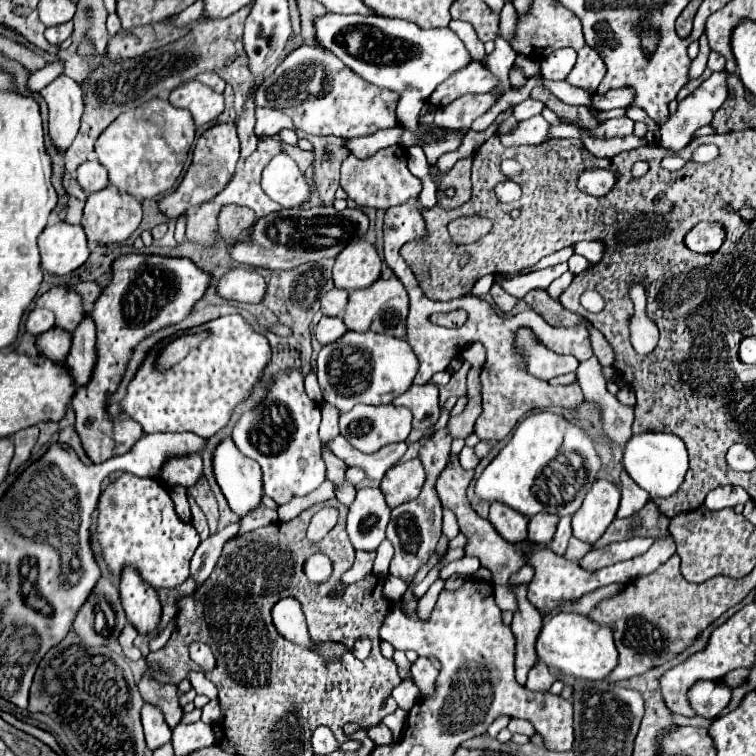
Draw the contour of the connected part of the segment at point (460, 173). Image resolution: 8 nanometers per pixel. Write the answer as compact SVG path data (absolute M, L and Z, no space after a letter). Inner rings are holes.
M458 159L454 167L442 173L436 165L430 165L430 175L438 187L436 203L444 209L462 207L472 197L472 183L470 183L470 165L472 159ZM452 187L456 193L452 197L446 195L446 189Z

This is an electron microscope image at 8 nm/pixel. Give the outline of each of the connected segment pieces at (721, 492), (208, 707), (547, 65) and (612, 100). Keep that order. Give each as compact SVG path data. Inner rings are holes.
M726 485L726 487L716 487L714 491L708 493L706 497L706 507L710 507L712 511L724 509L724 507L734 507L738 503L746 503L750 499L750 495L736 485Z
M210 699L204 707L202 707L202 721L204 723L214 723L220 715L220 707L218 707L218 699Z
M566 47L566 49L556 49L554 53L550 53L544 61L542 61L542 75L546 79L566 79L566 75L570 73L570 69L576 63L576 51Z
M612 89L604 95L600 93L594 93L590 95L590 103L594 109L600 109L600 111L610 111L610 109L616 109L616 107L628 107L632 103L632 89Z

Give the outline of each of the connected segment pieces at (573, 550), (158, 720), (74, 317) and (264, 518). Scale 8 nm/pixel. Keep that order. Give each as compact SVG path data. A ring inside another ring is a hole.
M572 537L572 539L570 539L570 545L568 545L566 553L564 553L564 557L570 559L570 561L580 561L580 559L586 555L586 551L590 551L590 545L578 541L576 537Z
M146 703L142 707L142 725L144 725L144 733L146 733L146 745L152 751L166 745L166 743L170 743L172 729L166 725L160 709L156 709L150 703Z
M52 287L46 293L42 293L36 301L36 307L50 309L56 315L56 327L72 331L80 323L80 317L84 315L84 307L78 293L72 293L66 287Z
M260 505L260 507L256 507L248 517L244 517L244 519L240 521L240 531L238 531L238 535L244 535L244 533L254 531L254 529L258 529L258 527L272 525L272 523L276 523L276 521L278 521L276 511Z

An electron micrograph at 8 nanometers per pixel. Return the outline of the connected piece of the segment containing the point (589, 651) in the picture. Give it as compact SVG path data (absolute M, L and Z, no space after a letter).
M554 613L550 619L544 621L542 631L536 641L538 659L544 661L550 669L570 675L576 679L604 679L616 667L618 651L614 647L612 631L596 625L590 617L578 613Z

